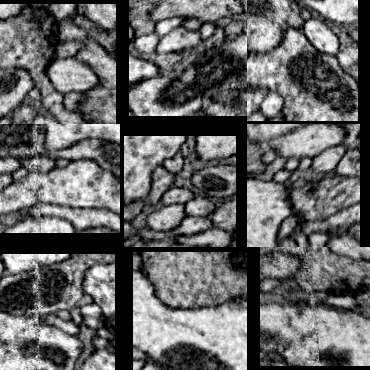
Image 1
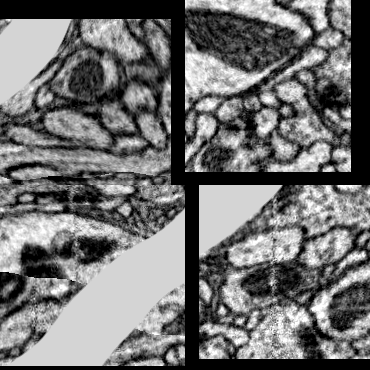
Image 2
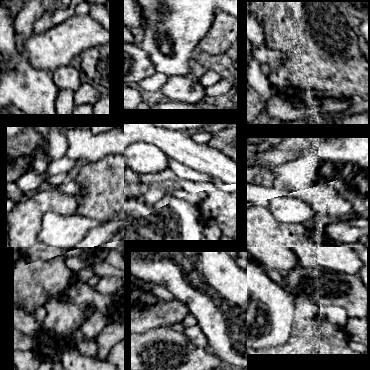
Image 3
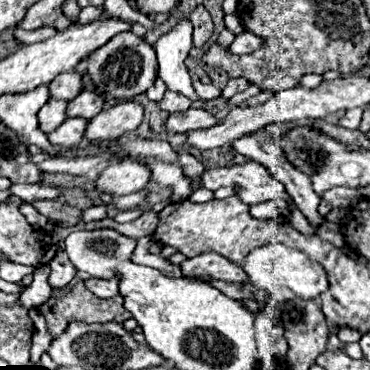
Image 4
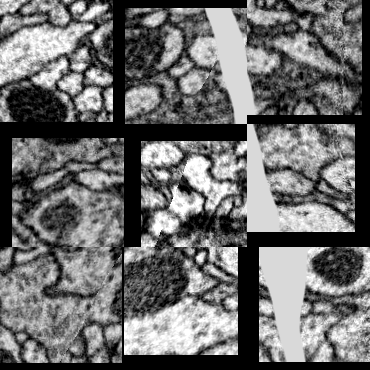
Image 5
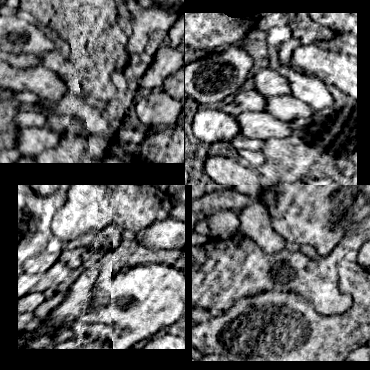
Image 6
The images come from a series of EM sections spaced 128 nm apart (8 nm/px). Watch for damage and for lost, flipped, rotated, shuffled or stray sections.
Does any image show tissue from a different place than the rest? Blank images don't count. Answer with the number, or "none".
none

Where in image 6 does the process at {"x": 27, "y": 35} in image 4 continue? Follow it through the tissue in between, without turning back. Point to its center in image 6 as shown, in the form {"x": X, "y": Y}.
{"x": 345, "y": 44}

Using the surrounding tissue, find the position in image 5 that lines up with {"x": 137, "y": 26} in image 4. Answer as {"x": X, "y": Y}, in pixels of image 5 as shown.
{"x": 145, "y": 15}

